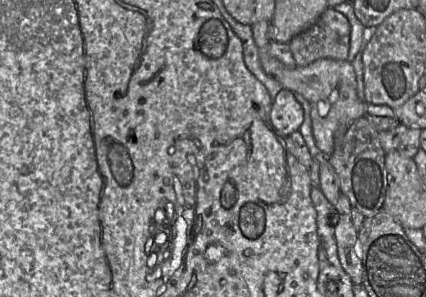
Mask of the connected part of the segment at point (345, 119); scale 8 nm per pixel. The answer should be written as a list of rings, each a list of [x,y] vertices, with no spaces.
[[[263,20],[251,25],[261,66],[265,73],[276,79],[284,89],[297,92],[308,101],[311,109],[313,137],[317,147],[329,157],[334,150],[336,130],[341,125],[347,125],[349,128],[355,120],[365,117],[366,104],[369,104],[358,98],[356,75],[352,63],[347,60],[323,58],[305,67],[289,68],[270,54],[270,41],[267,38],[270,23]]]

